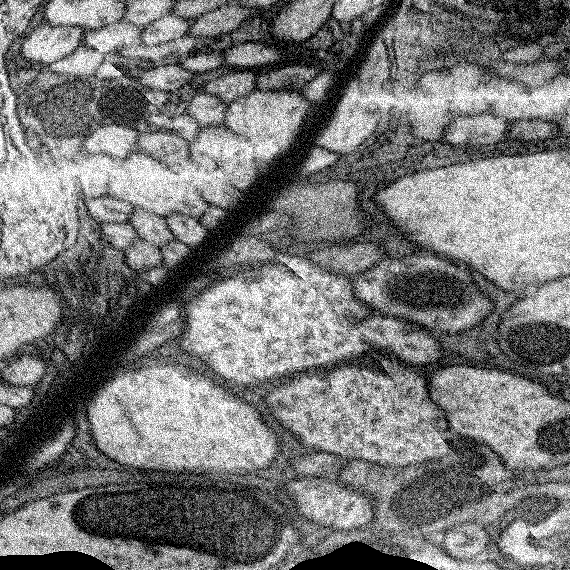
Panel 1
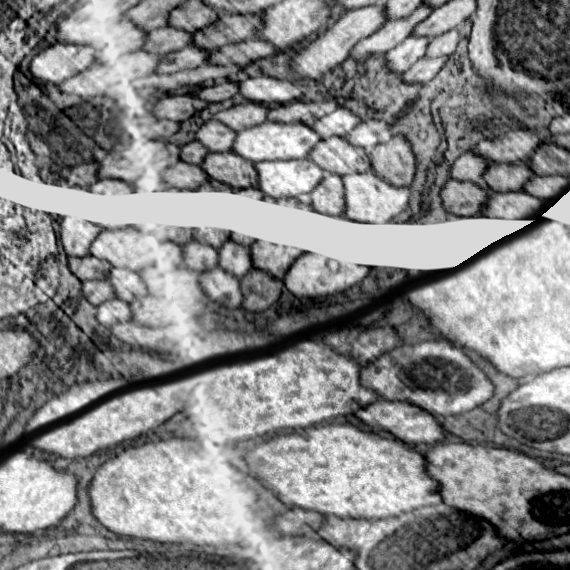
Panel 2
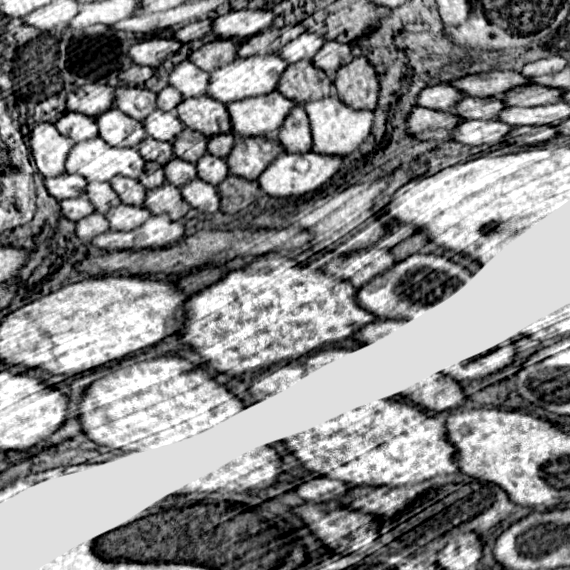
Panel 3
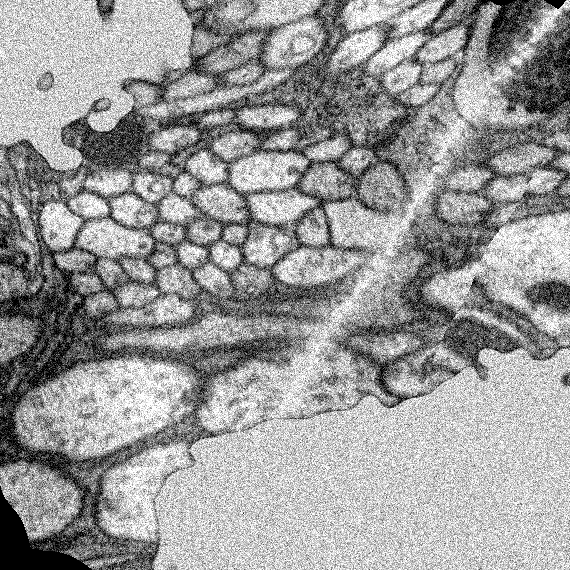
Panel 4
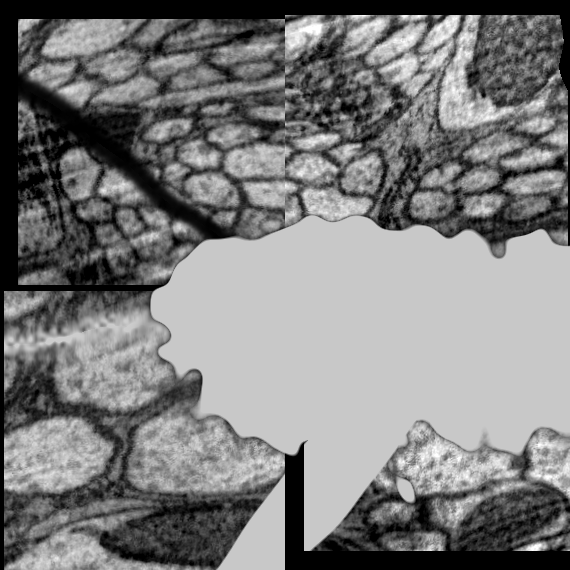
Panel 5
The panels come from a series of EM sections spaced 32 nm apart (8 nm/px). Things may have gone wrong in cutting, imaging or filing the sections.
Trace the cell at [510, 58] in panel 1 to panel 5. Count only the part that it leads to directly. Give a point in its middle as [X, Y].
[540, 126]

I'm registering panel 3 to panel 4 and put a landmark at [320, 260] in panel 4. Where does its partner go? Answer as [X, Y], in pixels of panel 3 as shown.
[307, 166]

